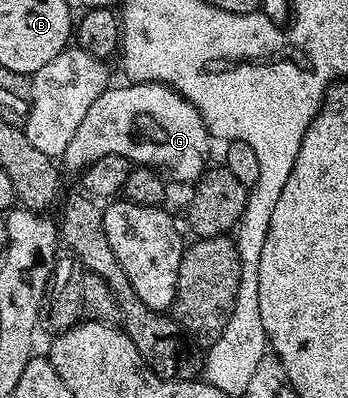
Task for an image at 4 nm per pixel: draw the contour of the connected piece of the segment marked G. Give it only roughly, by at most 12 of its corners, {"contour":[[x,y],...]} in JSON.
{"contour":[[156,81],[105,89],[110,155],[199,181],[210,142],[200,112]]}

